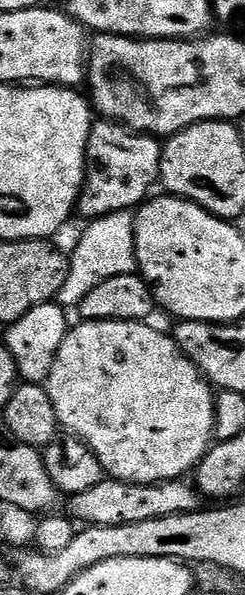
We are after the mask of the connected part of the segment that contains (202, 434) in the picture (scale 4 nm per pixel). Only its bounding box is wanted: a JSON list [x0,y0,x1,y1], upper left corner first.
[44,321,215,484]

